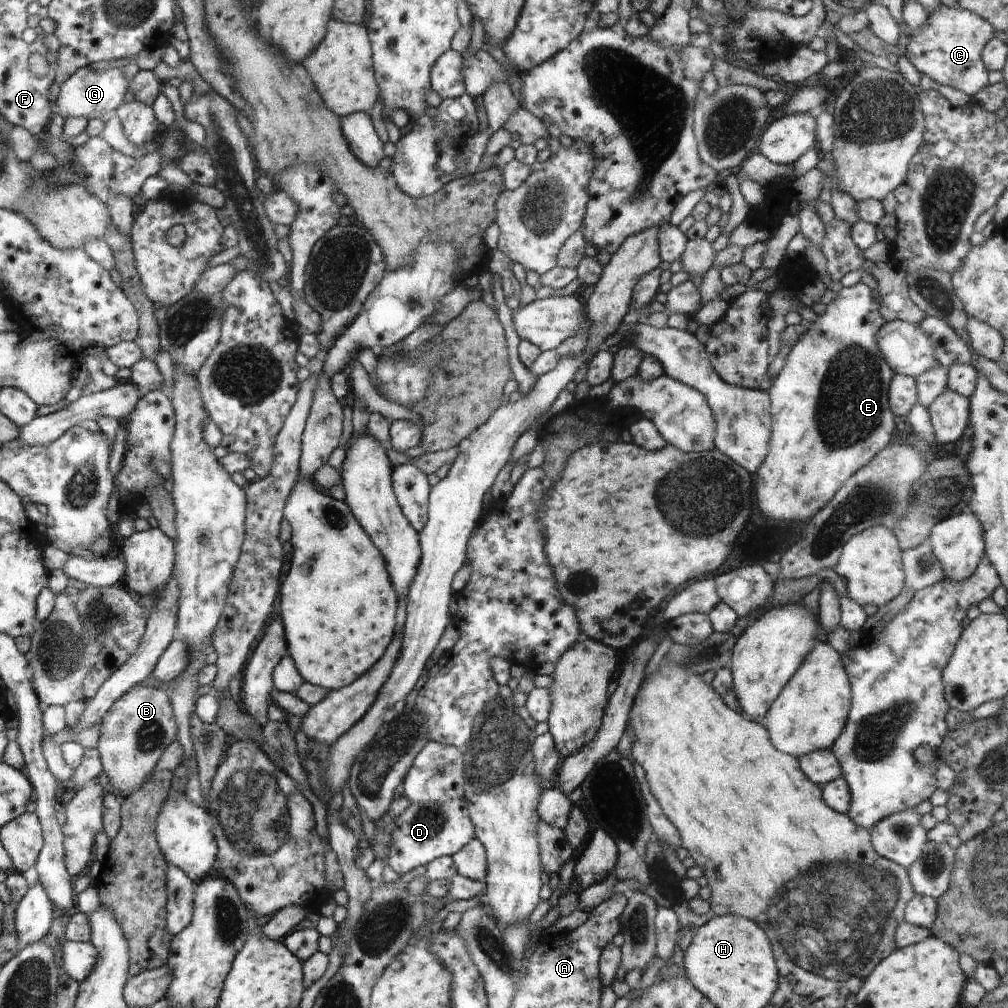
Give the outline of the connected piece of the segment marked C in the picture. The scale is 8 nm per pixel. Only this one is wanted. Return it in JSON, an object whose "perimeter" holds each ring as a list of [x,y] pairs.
{"perimeter":[[[938,5],[928,14],[926,24],[914,29],[909,35],[906,57],[921,74],[972,97],[988,85],[988,70],[982,62],[981,52],[984,45],[994,37],[994,31],[995,28],[987,20],[968,9]]]}

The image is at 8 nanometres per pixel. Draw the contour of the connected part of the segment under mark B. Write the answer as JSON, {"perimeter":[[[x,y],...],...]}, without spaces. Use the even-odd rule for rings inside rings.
{"perimeter":[[[164,686],[134,687],[123,694],[103,716],[99,728],[97,749],[103,770],[109,783],[123,794],[120,800],[141,788],[146,776],[156,770],[165,750],[178,734],[172,700],[166,696]]]}

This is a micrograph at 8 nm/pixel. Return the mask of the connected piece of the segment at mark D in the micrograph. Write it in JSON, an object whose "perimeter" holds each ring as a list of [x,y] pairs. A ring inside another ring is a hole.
{"perimeter":[[[461,798],[441,803],[410,803],[395,820],[393,841],[386,863],[396,874],[404,875],[417,866],[424,866],[441,856],[452,856],[464,848],[475,837],[475,826],[471,821],[466,801]]]}

